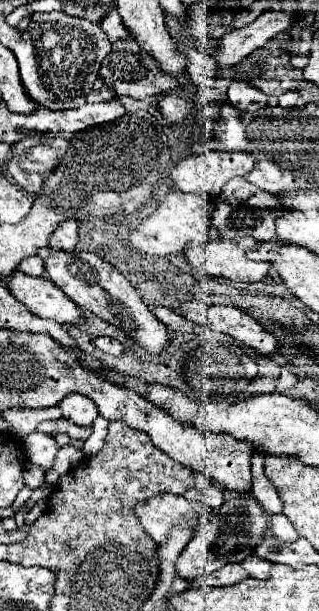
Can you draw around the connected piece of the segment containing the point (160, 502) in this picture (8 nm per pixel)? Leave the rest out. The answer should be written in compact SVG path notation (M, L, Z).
M155 495L153 499L139 503L135 511L145 531L157 543L165 543L175 525L195 527L203 515L211 513L211 509L203 503L187 501L179 495Z

